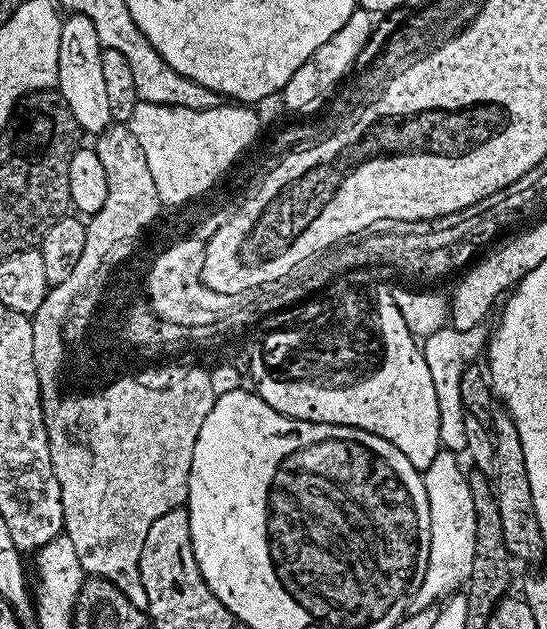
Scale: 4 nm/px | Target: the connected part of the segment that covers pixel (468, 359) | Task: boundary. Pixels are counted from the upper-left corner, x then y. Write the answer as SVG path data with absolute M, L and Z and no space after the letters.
M451 325L440 327L435 333L424 336L421 352L435 384L435 401L439 401L439 441L442 448L454 453L468 452L466 438L466 413L461 396L461 381L465 368L476 364L487 347L487 331L484 326L460 331Z

